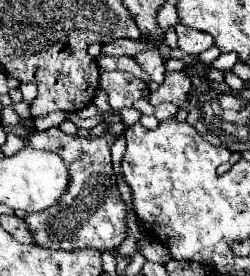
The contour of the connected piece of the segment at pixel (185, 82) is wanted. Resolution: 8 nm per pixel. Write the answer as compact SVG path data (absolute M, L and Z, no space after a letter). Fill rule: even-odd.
M167 72L163 84L151 92L149 102L153 106L163 104L163 102L173 102L175 106L181 106L187 98L187 92L191 88L191 78L185 72Z

